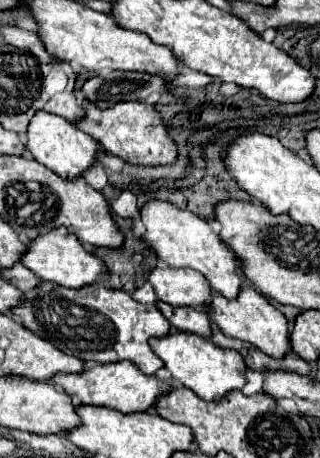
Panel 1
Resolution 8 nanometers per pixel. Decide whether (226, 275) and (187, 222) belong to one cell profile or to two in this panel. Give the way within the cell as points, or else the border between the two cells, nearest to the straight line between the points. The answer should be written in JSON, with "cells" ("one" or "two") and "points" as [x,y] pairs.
{"cells":"one","points":[[218,254]]}

